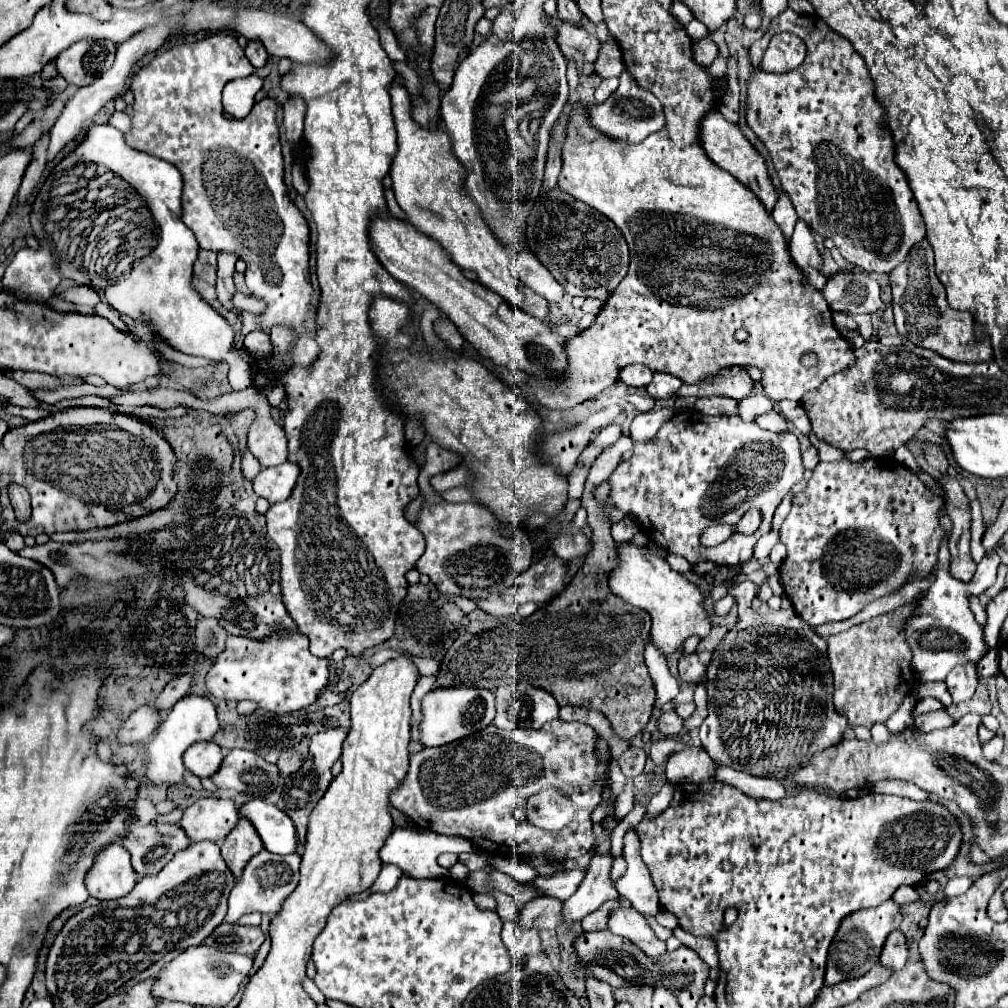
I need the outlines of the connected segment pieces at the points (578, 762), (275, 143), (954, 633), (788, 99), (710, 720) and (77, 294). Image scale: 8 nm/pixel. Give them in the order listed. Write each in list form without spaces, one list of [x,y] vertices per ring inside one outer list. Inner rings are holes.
[[[556,719],[556,721],[552,721],[552,723],[548,723],[548,725],[544,725],[544,727],[540,727],[540,729],[514,729],[514,731],[504,731],[504,729],[498,729],[498,727],[496,727],[496,725],[488,725],[488,727],[486,727],[486,729],[482,729],[482,731],[478,731],[478,733],[472,733],[472,735],[470,735],[470,737],[464,737],[464,739],[460,739],[460,741],[454,741],[454,743],[448,743],[448,745],[442,745],[442,747],[432,747],[432,749],[422,749],[422,751],[418,751],[418,753],[414,753],[414,755],[410,755],[410,769],[408,769],[408,775],[406,775],[406,777],[404,777],[404,781],[402,781],[402,785],[398,785],[398,787],[396,787],[396,789],[394,789],[394,791],[392,791],[392,797],[390,797],[390,803],[392,803],[392,805],[394,805],[394,807],[396,807],[396,809],[398,809],[398,811],[400,811],[400,813],[404,813],[404,815],[406,815],[406,817],[408,817],[408,819],[410,819],[410,821],[412,821],[412,823],[414,823],[414,825],[416,825],[416,827],[420,827],[420,829],[428,829],[428,831],[434,831],[434,833],[444,833],[444,835],[458,835],[458,837],[464,837],[464,839],[470,839],[470,841],[472,841],[472,845],[474,845],[474,847],[476,847],[476,849],[478,849],[478,851],[484,851],[484,853],[490,853],[490,855],[510,855],[510,857],[518,857],[518,859],[522,859],[522,857],[528,857],[528,855],[532,855],[532,853],[534,853],[534,851],[542,851],[542,853],[540,853],[540,855],[552,855],[552,857],[556,857],[556,859],[578,859],[578,857],[580,857],[580,855],[584,855],[584,853],[588,853],[588,851],[590,851],[590,849],[592,849],[592,847],[594,847],[594,843],[596,843],[596,837],[594,837],[594,833],[592,833],[592,819],[590,819],[590,813],[592,813],[592,811],[594,811],[594,807],[596,807],[596,805],[598,805],[598,803],[600,803],[600,801],[602,801],[602,797],[600,797],[600,795],[602,795],[602,789],[604,789],[604,781],[606,781],[606,779],[608,779],[608,761],[600,761],[600,759],[598,759],[598,757],[596,757],[596,737],[598,737],[598,735],[596,735],[596,731],[594,731],[594,729],[592,729],[592,727],[590,727],[590,725],[586,725],[586,723],[566,723],[566,721],[562,721],[562,719]],[[548,787],[558,787],[558,789],[562,789],[562,791],[564,791],[564,795],[566,795],[566,797],[568,797],[568,799],[570,799],[570,801],[572,801],[572,805],[574,805],[574,809],[576,809],[576,813],[574,813],[574,821],[572,821],[572,823],[570,823],[570,825],[566,825],[566,827],[564,827],[564,829],[560,829],[560,831],[556,831],[556,837],[552,837],[552,833],[550,833],[550,831],[546,831],[546,829],[538,829],[538,827],[534,827],[534,825],[532,825],[532,823],[530,823],[530,821],[528,821],[528,819],[526,819],[526,801],[528,801],[528,797],[530,797],[530,795],[534,795],[534,793],[538,793],[538,791],[540,791],[540,789],[548,789]],[[550,837],[552,837],[552,839],[556,839],[556,841],[554,841],[554,843],[550,843],[550,841],[548,841],[548,843],[546,843],[546,845],[544,845],[544,843],[542,843],[542,839],[544,839],[544,841],[546,841],[546,839],[550,839]]]
[[[212,33],[212,37],[204,37],[200,41],[194,41],[194,43],[184,43],[184,45],[178,45],[178,47],[172,47],[164,53],[158,53],[146,67],[142,67],[132,83],[130,83],[130,89],[134,93],[134,113],[132,113],[132,129],[124,135],[126,143],[136,149],[136,151],[142,151],[142,153],[148,153],[148,155],[154,155],[158,159],[164,159],[172,165],[178,167],[178,171],[182,173],[184,177],[184,189],[182,189],[182,221],[186,223],[186,227],[190,227],[200,243],[202,249],[208,249],[208,251],[214,251],[214,253],[220,253],[220,251],[230,251],[230,253],[236,253],[240,259],[246,261],[248,269],[246,269],[246,285],[250,289],[252,295],[264,299],[268,303],[266,311],[262,315],[258,315],[258,325],[260,329],[264,331],[270,331],[274,325],[288,325],[288,327],[294,327],[294,331],[298,333],[298,341],[296,345],[290,349],[290,353],[284,353],[282,355],[282,361],[290,359],[292,365],[310,365],[318,359],[318,345],[314,341],[314,335],[310,329],[304,327],[304,321],[308,317],[308,305],[310,305],[310,295],[312,295],[312,283],[310,283],[310,227],[304,219],[304,215],[300,213],[300,209],[294,205],[294,201],[290,199],[290,193],[288,193],[288,187],[284,183],[284,159],[282,159],[282,145],[280,145],[280,129],[278,129],[278,121],[276,121],[276,113],[278,113],[278,105],[276,101],[266,97],[257,102],[252,109],[252,113],[242,119],[242,121],[230,121],[224,117],[224,109],[222,109],[222,89],[224,85],[229,81],[238,79],[238,77],[248,77],[252,75],[256,69],[252,67],[252,63],[246,59],[244,55],[244,49],[238,45],[236,37],[230,35],[230,33]]]
[[[942,507],[940,521],[946,529],[946,535],[940,543],[938,565],[934,567],[934,581],[920,601],[920,607],[918,607],[920,613],[916,613],[916,617],[912,615],[908,625],[904,627],[904,637],[914,653],[912,667],[914,667],[918,681],[922,683],[924,681],[944,681],[952,667],[966,665],[966,663],[978,663],[990,651],[988,643],[984,641],[984,629],[976,623],[968,607],[968,596],[979,596],[994,585],[996,569],[1000,565],[1000,557],[996,553],[988,553],[984,555],[988,559],[982,559],[982,563],[977,564],[976,572],[968,583],[956,581],[948,573],[948,541],[953,524],[946,513],[946,507]]]
[[[788,7],[772,19],[764,37],[750,47],[750,61],[756,67],[756,75],[748,79],[746,119],[770,151],[782,189],[790,195],[798,217],[820,237],[832,239],[840,255],[856,267],[868,273],[890,273],[904,261],[912,245],[926,237],[926,227],[908,179],[894,161],[896,145],[884,125],[886,111],[874,97],[874,83],[864,59],[852,49],[850,41],[838,37],[818,15],[800,15]],[[790,29],[802,29],[800,37],[808,47],[804,63],[788,73],[760,71],[758,63],[770,39],[778,31],[790,33]]]
[[[748,605],[740,607],[738,613],[738,623],[726,633],[706,671],[708,717],[700,725],[700,741],[720,765],[758,777],[784,779],[814,753],[836,745],[848,727],[846,719],[834,709],[834,687],[826,683],[826,641],[794,609],[756,613]]]
[[[74,285],[74,287],[68,287],[66,291],[60,293],[60,297],[64,301],[70,301],[70,303],[76,303],[76,305],[96,305],[100,301],[100,295],[92,289],[86,289],[86,287],[80,287],[80,285]]]

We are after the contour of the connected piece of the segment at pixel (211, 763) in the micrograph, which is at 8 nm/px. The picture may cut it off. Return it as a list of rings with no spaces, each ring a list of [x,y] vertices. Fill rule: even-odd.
[[[194,743],[184,753],[184,765],[196,777],[212,777],[212,773],[220,769],[222,759],[224,755],[216,743]]]

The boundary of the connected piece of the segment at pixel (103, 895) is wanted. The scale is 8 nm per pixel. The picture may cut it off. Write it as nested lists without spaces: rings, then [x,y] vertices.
[[[112,843],[96,855],[94,867],[86,875],[86,887],[98,901],[126,897],[136,885],[136,873],[130,865],[130,853]]]

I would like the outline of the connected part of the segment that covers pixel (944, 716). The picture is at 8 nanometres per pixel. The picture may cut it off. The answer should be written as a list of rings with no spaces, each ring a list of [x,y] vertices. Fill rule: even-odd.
[[[944,709],[942,711],[924,713],[924,715],[918,715],[918,717],[926,717],[926,719],[916,719],[914,721],[916,729],[920,729],[922,733],[930,733],[934,729],[944,729],[944,727],[950,727],[952,725],[952,719],[950,719],[950,715]]]

